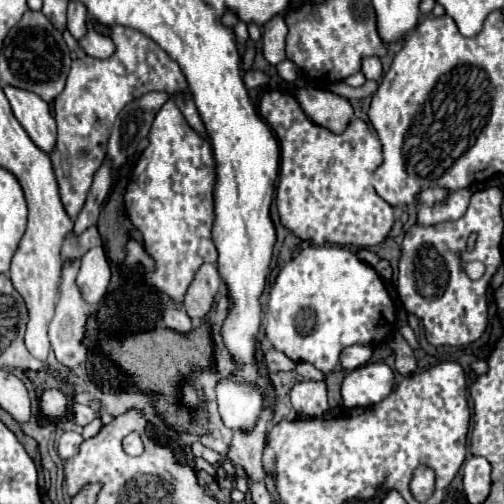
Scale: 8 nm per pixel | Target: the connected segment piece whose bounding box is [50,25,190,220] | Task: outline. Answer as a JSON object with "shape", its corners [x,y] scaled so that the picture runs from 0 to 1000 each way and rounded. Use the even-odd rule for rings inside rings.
{"shape":[[[230,50],[222,56],[220,77],[230,87],[230,103],[214,119],[175,111],[147,119],[131,155],[131,175],[107,194],[115,274],[99,306],[99,321],[115,357],[119,397],[143,437],[163,417],[183,353],[210,313],[210,286],[234,222],[302,179],[329,183],[337,190],[377,187],[357,131],[302,75],[266,56]]]}

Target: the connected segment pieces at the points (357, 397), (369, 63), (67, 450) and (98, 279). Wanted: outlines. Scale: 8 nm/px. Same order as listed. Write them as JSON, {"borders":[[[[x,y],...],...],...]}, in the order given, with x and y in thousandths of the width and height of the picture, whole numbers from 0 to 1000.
{"borders":[[[[730,718],[683,746],[679,802],[687,810],[738,806],[762,794],[782,766],[782,738],[762,718]]],[[[746,111],[722,115],[718,119],[718,147],[726,151],[726,159],[754,159],[758,155],[758,123]]],[[[127,857],[127,861],[119,865],[119,873],[115,873],[115,905],[119,905],[123,913],[147,909],[147,905],[155,901],[155,889],[159,889],[163,873],[167,873],[167,869],[163,869],[159,861],[151,861],[151,857]]],[[[202,488],[179,492],[163,508],[163,528],[151,556],[163,579],[163,591],[179,605],[198,603],[218,560],[218,528],[210,520]]]]}

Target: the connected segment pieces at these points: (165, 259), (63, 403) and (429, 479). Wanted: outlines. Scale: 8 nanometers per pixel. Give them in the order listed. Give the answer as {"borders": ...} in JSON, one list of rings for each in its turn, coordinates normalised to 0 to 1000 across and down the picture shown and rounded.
{"borders":[[[[337,194],[310,226],[298,266],[294,266],[294,294],[282,302],[262,353],[254,361],[246,385],[246,413],[262,437],[262,444],[286,468],[286,496],[306,516],[310,532],[286,548],[290,563],[306,575],[329,583],[341,599],[361,603],[373,567],[385,556],[385,544],[401,524],[429,524],[433,500],[421,476],[421,448],[425,448],[425,310],[417,302],[417,286],[401,278],[361,230],[357,214]]],[[[87,774],[79,790],[79,833],[107,833],[135,825],[135,790],[119,774]]],[[[845,925],[825,929],[817,956],[813,956],[813,972],[821,976],[825,992],[845,992],[861,972],[861,937]]]]}

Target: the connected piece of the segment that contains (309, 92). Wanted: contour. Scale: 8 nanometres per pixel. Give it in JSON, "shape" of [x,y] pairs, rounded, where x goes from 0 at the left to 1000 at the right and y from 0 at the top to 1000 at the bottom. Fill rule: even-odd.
{"shape":[[[615,171],[615,175],[587,179],[583,190],[599,206],[599,218],[627,246],[647,250],[659,262],[679,262],[687,246],[702,234],[702,218],[694,202],[683,190],[663,187],[655,179],[635,179],[635,175]]]}

